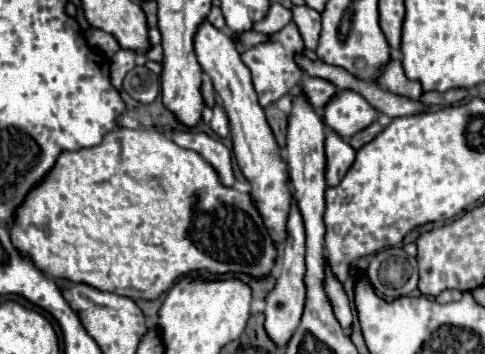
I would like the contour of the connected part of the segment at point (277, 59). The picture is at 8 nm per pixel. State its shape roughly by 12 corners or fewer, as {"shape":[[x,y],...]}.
{"shape":[[289,23],[241,53],[259,105],[287,95],[301,79],[293,61],[303,39]]}

